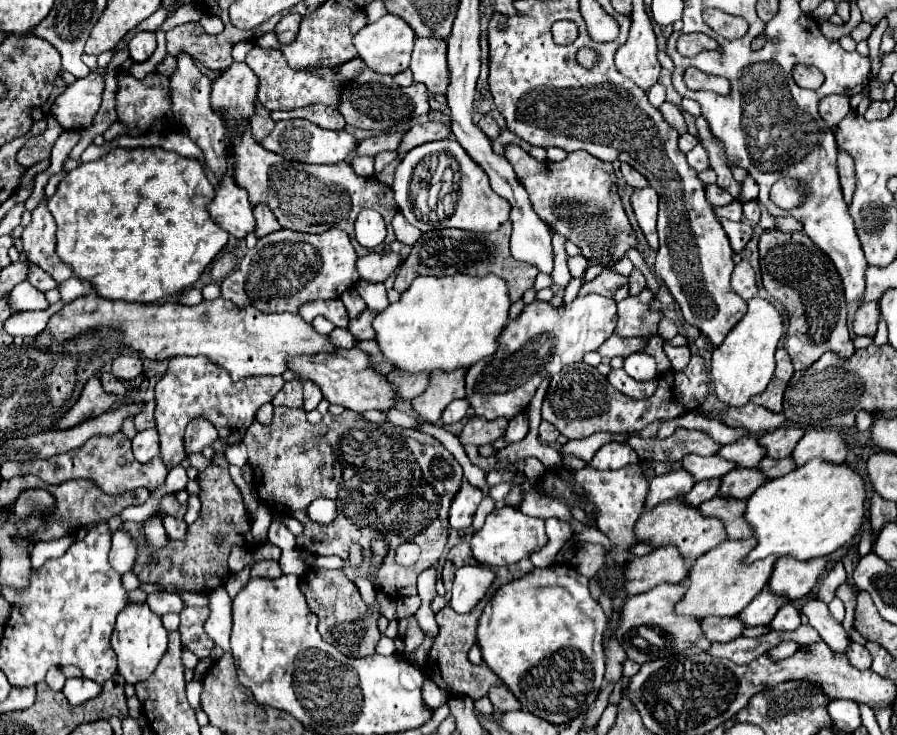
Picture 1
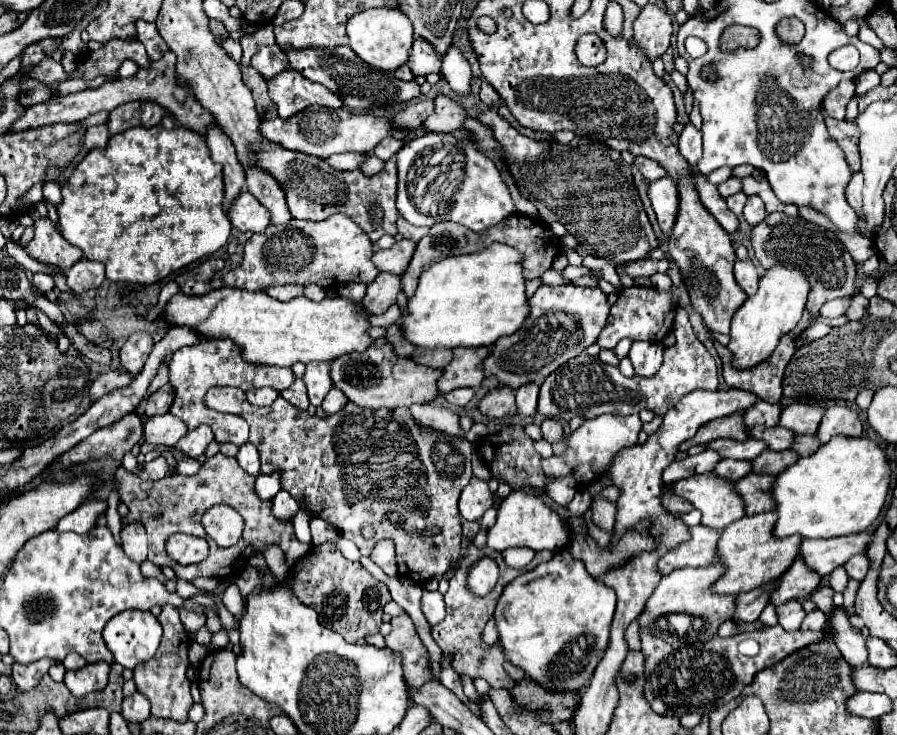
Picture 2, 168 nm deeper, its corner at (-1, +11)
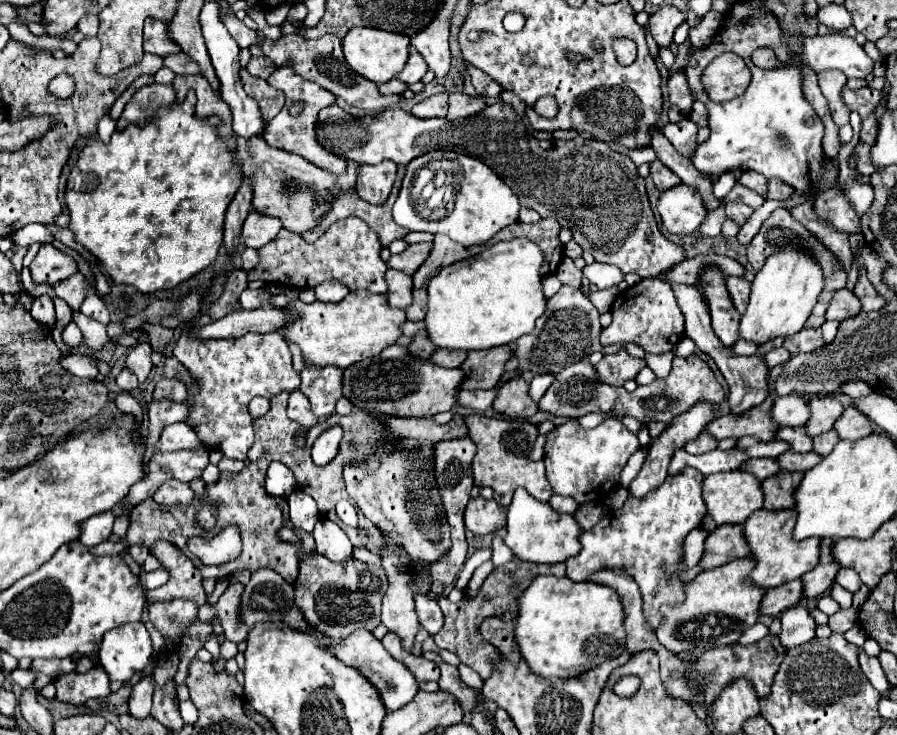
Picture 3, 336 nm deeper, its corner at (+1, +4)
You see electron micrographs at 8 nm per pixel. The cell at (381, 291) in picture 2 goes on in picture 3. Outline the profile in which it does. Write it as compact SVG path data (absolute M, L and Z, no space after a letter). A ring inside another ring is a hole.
M396 269L386 271L388 283L388 307L406 309L412 303L412 277L406 273L398 273Z

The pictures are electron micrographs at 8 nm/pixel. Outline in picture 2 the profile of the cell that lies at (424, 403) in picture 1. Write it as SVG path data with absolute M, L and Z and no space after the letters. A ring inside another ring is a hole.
M454 348L454 358L452 362L444 368L444 374L438 382L438 388L442 394L460 388L460 386L480 386L484 380L484 370L482 362L488 356L488 348L478 348L478 350L466 350Z

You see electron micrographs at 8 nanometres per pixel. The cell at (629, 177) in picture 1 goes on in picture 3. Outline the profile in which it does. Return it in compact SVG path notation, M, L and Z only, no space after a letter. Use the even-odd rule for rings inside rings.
M660 161L650 163L650 179L654 181L656 189L660 189L660 191L670 189L670 187L680 183L680 179L666 165L660 165Z

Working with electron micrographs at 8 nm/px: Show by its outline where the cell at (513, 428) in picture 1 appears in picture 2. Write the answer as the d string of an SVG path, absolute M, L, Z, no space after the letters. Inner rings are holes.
M530 384L530 386L520 386L516 392L516 404L518 404L518 414L528 418L536 414L536 402L538 402L538 384Z

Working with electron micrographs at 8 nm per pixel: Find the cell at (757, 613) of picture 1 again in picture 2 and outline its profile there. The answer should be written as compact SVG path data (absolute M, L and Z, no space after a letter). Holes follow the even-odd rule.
M796 560L794 566L776 580L778 588L774 590L772 596L772 604L780 606L788 600L802 600L806 596L810 596L818 586L820 586L822 576L814 574L812 570L806 570L806 564L802 560Z

